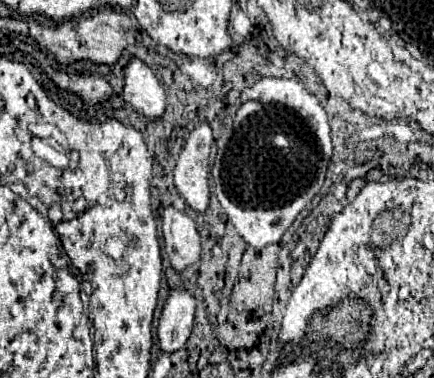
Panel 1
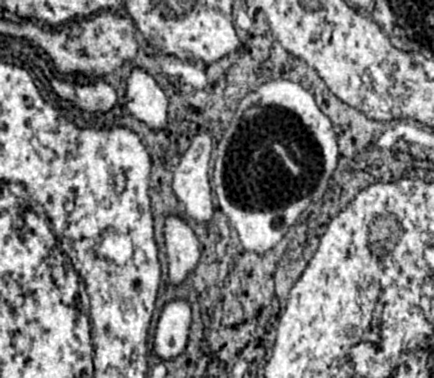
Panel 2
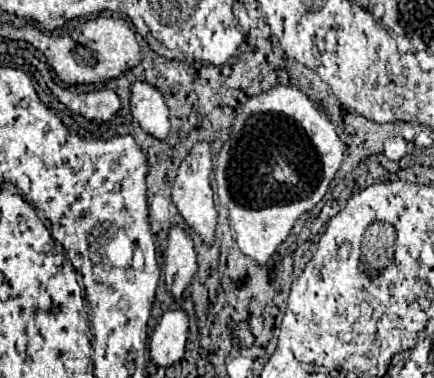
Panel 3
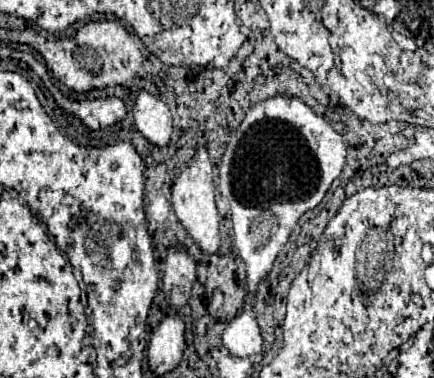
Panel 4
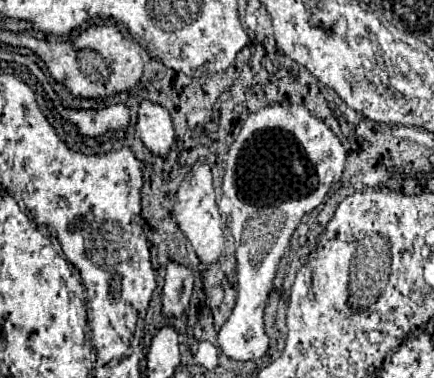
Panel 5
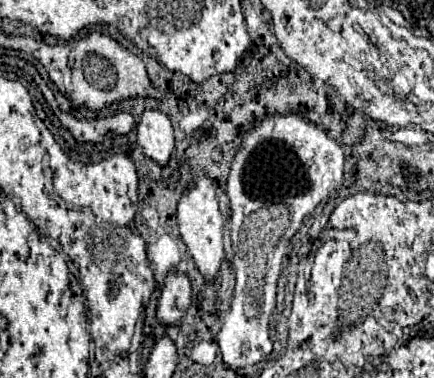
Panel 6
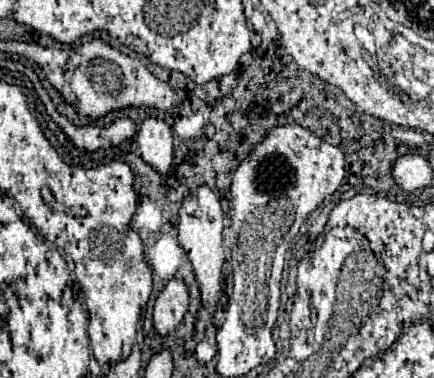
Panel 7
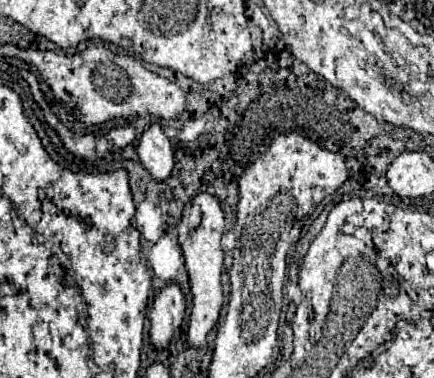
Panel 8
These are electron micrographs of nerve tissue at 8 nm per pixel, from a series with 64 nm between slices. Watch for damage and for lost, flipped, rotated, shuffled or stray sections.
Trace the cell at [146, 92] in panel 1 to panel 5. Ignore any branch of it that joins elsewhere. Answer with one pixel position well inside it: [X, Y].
[155, 127]

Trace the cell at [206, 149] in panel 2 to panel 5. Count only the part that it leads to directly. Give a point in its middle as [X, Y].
[195, 206]

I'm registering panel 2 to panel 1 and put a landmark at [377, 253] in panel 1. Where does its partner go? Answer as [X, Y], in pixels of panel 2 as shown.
[377, 253]

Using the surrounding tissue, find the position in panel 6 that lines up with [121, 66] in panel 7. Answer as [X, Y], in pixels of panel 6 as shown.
[121, 66]

